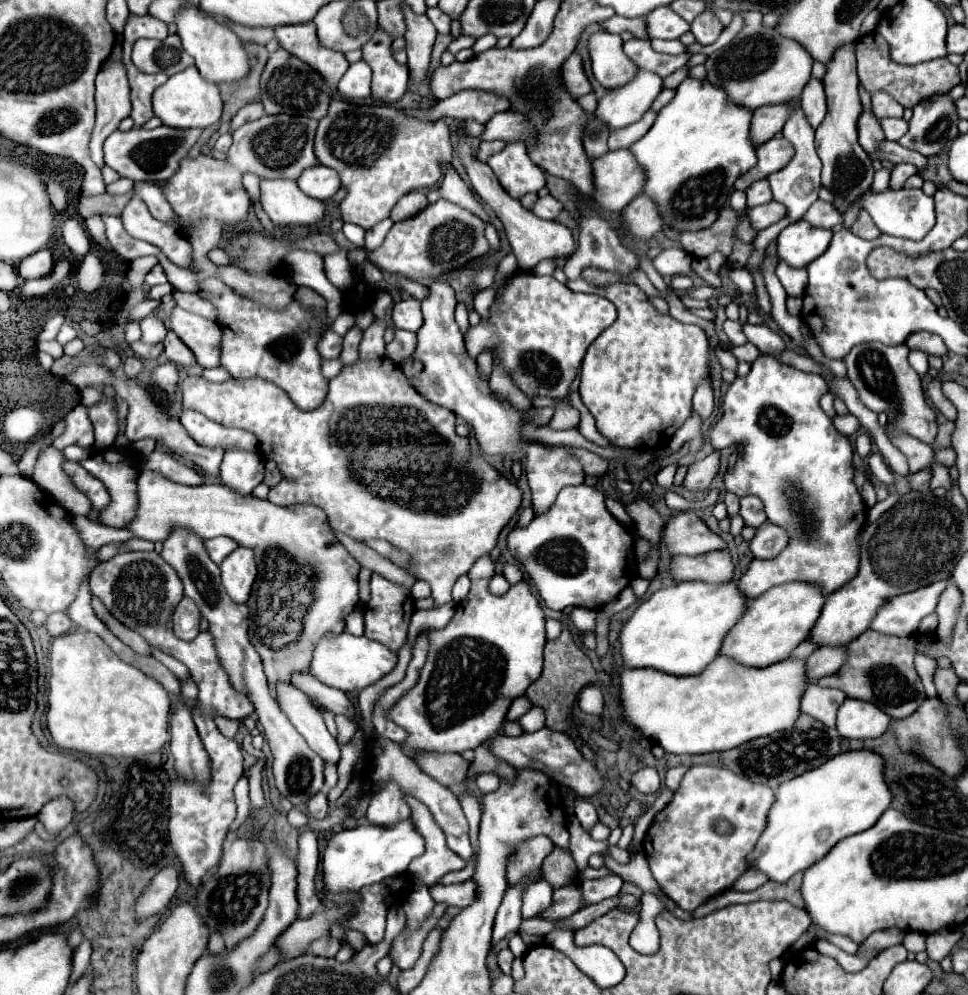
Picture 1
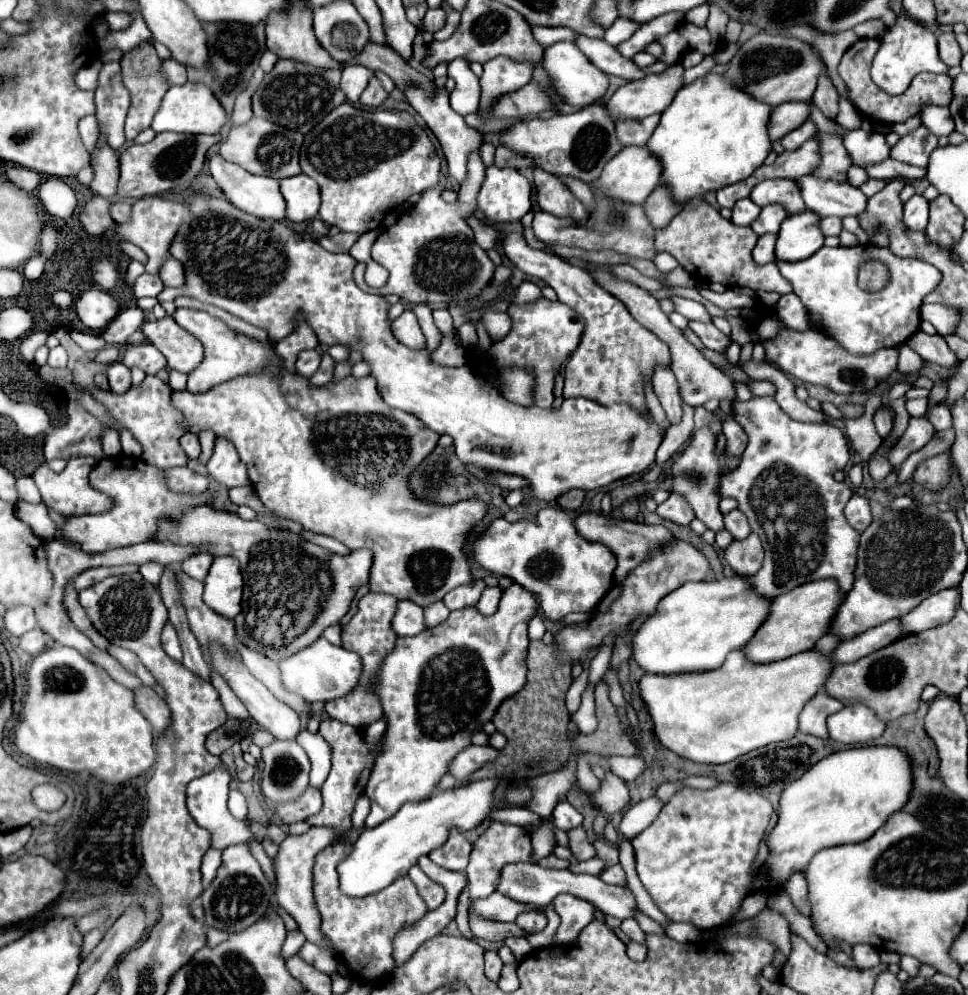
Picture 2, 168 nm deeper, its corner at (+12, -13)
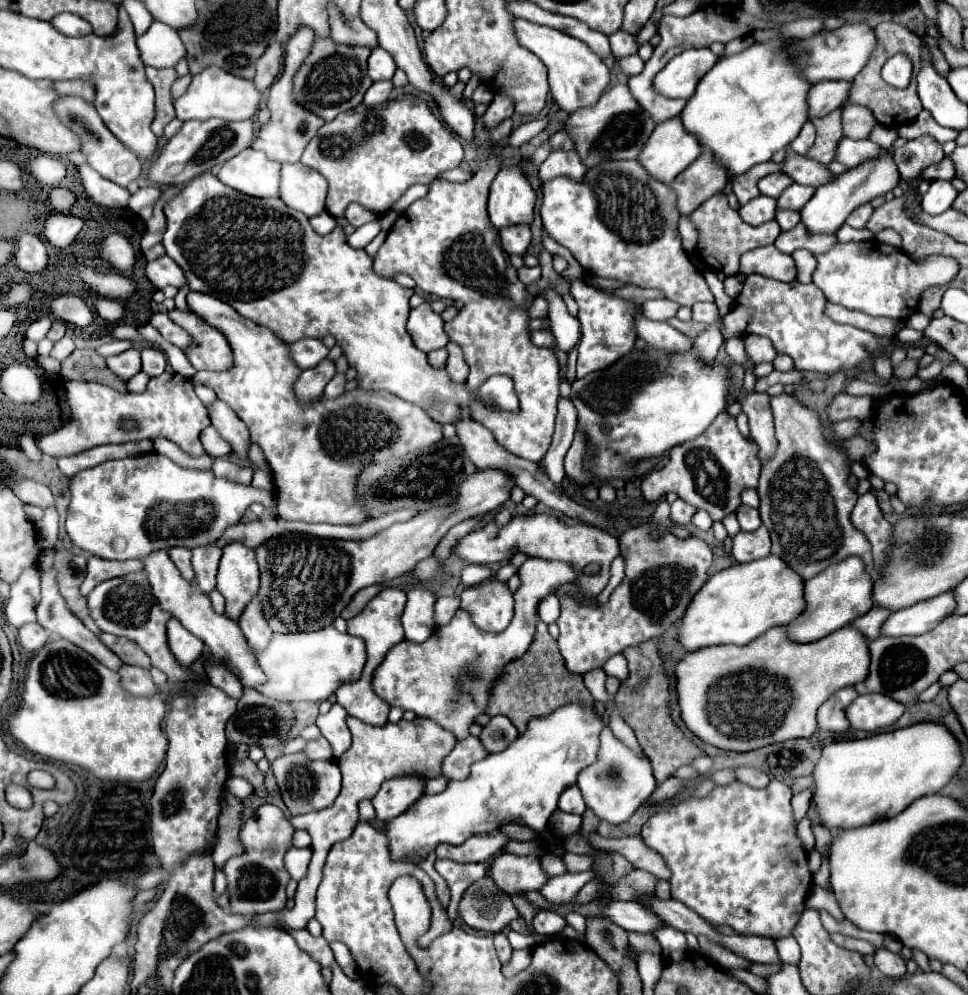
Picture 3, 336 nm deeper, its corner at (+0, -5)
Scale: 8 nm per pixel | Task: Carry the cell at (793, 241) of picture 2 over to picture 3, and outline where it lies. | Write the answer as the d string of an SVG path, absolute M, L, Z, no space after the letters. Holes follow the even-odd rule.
M888 151L886 157L866 161L864 165L858 165L858 167L854 167L842 175L836 175L834 181L816 189L812 199L800 209L800 217L802 217L800 221L804 223L804 227L810 235L836 235L836 231L842 227L846 217L858 205L864 205L878 195L886 195L888 191L892 191L898 185L898 181L900 181L900 173L894 165L892 151Z

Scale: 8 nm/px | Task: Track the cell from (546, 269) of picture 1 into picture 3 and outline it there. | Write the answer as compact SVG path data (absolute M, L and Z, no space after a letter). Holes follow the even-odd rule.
M546 287L538 295L542 295L548 301L548 319L552 323L550 331L556 337L556 347L560 351L564 351L564 353L570 353L572 347L580 339L580 323L578 323L578 319L568 313L562 297L554 289Z

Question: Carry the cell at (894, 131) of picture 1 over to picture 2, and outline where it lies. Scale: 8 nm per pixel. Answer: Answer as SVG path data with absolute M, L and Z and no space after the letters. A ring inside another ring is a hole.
M864 129L848 131L848 135L844 137L844 147L852 159L852 165L862 169L876 165L890 155L890 147L886 145L882 133L872 133Z

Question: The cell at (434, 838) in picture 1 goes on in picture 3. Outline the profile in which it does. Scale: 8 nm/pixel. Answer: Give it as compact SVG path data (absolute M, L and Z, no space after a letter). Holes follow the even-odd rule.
M436 859L436 871L450 885L450 903L448 903L448 919L454 921L458 916L458 903L468 889L468 885L486 877L486 863L456 863L450 859Z

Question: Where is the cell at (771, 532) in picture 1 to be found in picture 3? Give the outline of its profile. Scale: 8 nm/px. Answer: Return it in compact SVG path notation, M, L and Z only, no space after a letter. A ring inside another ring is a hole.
M762 525L760 529L756 529L752 533L740 531L734 537L732 555L738 563L768 557L770 555L770 533L768 533L768 529L764 529L764 525Z

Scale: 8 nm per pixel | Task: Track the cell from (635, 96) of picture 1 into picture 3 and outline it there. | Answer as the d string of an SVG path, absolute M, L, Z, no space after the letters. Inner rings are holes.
M688 49L676 55L656 77L654 91L670 99L690 99L700 77L704 77L718 61L710 49Z

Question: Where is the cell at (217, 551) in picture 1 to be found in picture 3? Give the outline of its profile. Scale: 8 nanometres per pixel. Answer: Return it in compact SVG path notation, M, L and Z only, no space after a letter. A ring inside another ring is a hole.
M216 545L192 549L192 567L196 571L198 587L204 593L210 593L216 587L216 569L218 569L220 555L222 555L222 549Z

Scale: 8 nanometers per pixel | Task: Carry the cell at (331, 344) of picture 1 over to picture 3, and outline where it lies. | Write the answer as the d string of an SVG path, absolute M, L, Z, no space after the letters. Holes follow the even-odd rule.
M300 339L290 345L290 357L300 369L312 369L328 357L328 347L320 339Z

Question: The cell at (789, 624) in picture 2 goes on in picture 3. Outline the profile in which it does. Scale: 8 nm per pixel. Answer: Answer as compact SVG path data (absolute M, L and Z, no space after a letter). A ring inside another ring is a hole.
M848 557L808 579L804 583L804 601L804 611L786 625L788 639L796 643L818 641L868 613L872 609L872 577L864 571L864 563L858 557Z

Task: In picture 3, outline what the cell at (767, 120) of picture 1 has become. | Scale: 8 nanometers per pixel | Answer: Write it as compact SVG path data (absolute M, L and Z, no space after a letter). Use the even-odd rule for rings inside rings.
M820 81L808 91L808 119L824 117L838 109L850 93L850 83L846 81Z

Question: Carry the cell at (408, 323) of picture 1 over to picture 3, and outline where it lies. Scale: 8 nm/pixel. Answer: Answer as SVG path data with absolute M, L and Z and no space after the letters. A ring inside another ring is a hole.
M422 303L420 307L410 311L408 333L414 345L424 353L440 349L448 343L448 335L444 333L444 321L438 313L432 311L428 303Z

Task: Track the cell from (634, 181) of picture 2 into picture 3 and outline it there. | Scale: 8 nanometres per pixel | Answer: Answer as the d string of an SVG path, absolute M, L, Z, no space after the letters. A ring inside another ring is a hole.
M680 117L668 119L662 125L656 125L656 129L652 131L652 137L648 137L644 151L640 151L638 161L644 165L644 169L648 169L648 173L652 173L652 177L656 177L658 181L664 181L666 185L674 181L674 177L678 173L682 173L696 157L700 155L700 145L696 143L694 135L690 135L682 123Z

